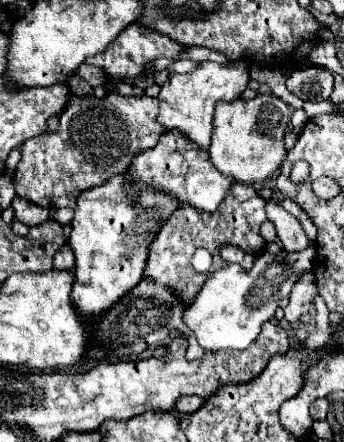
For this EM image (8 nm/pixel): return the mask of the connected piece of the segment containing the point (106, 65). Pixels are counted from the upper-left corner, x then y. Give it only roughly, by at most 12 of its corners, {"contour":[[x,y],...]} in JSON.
{"contour":[[133,23],[85,63],[111,81],[133,83],[159,57],[189,49]]}

